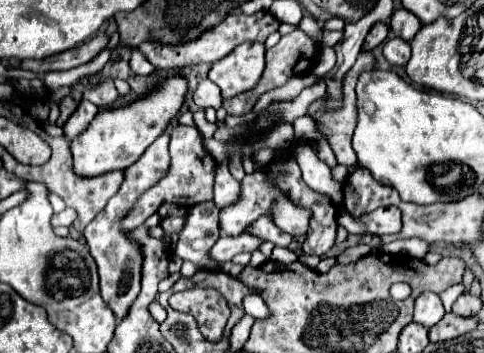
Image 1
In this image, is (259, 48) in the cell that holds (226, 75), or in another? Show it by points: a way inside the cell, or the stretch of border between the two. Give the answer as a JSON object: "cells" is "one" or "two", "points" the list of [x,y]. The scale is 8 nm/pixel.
{"cells":"one","points":[[256,62]]}

